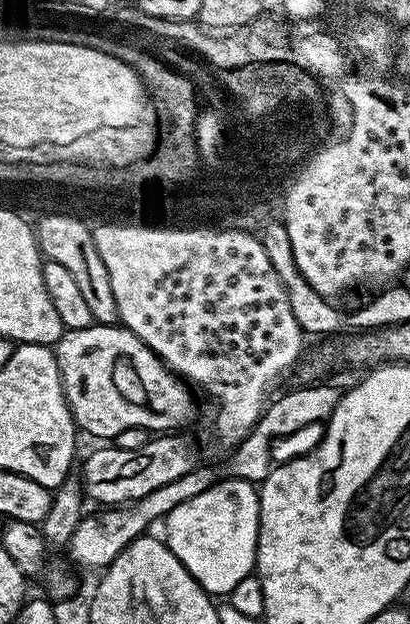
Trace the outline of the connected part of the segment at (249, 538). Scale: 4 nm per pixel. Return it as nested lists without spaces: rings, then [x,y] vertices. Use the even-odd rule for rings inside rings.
[[[226,477],[201,492],[201,496],[177,504],[177,508],[167,514],[165,525],[167,547],[208,594],[230,596],[236,584],[253,573],[259,535],[256,483]]]

